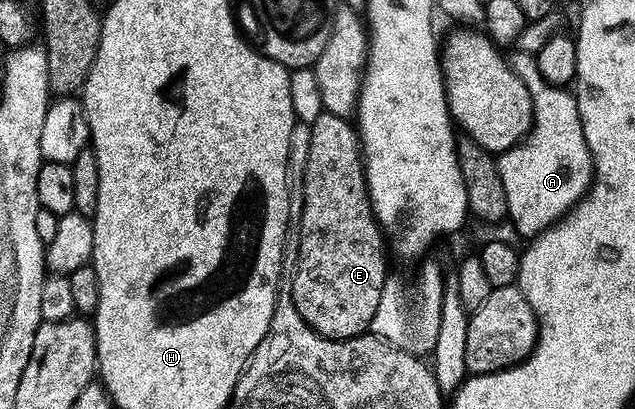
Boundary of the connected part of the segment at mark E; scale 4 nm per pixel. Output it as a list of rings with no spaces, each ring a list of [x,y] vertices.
[[[322,113],[318,116],[318,120],[314,120],[310,124],[310,152],[306,152],[304,179],[302,180],[302,212],[298,216],[298,222],[300,222],[300,243],[296,246],[296,271],[293,272],[292,279],[290,279],[294,308],[298,308],[302,320],[306,320],[306,324],[311,330],[318,332],[324,338],[345,342],[347,338],[357,338],[360,334],[369,333],[374,320],[374,312],[378,312],[378,300],[382,300],[382,288],[390,271],[388,271],[388,262],[384,259],[386,239],[380,225],[376,222],[372,205],[368,199],[368,185],[364,175],[364,156],[360,149],[360,136],[357,127],[348,118]]]

